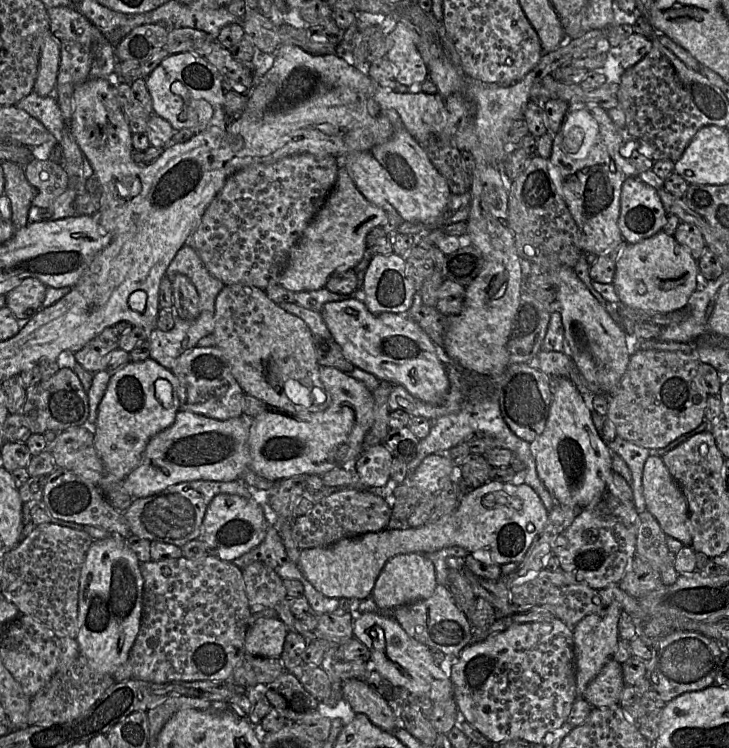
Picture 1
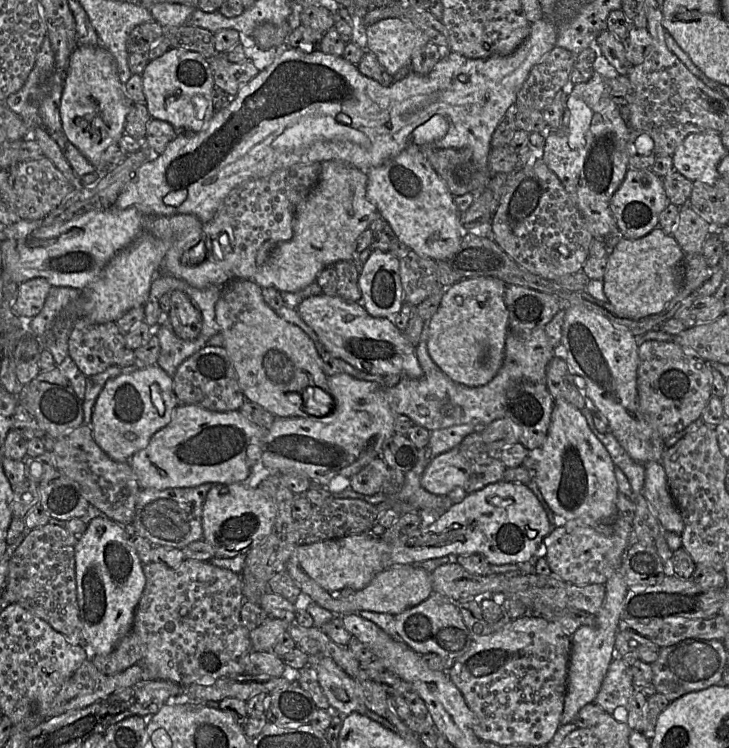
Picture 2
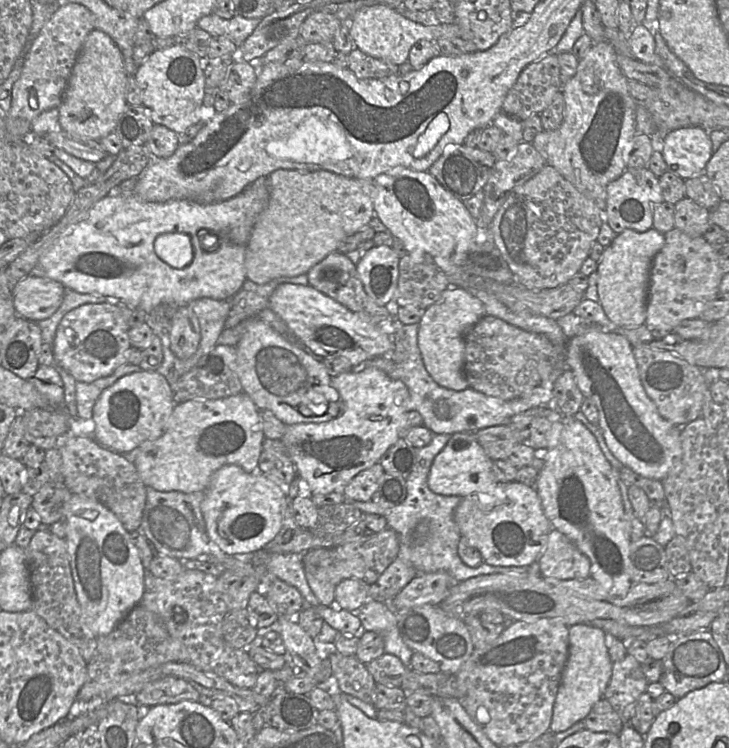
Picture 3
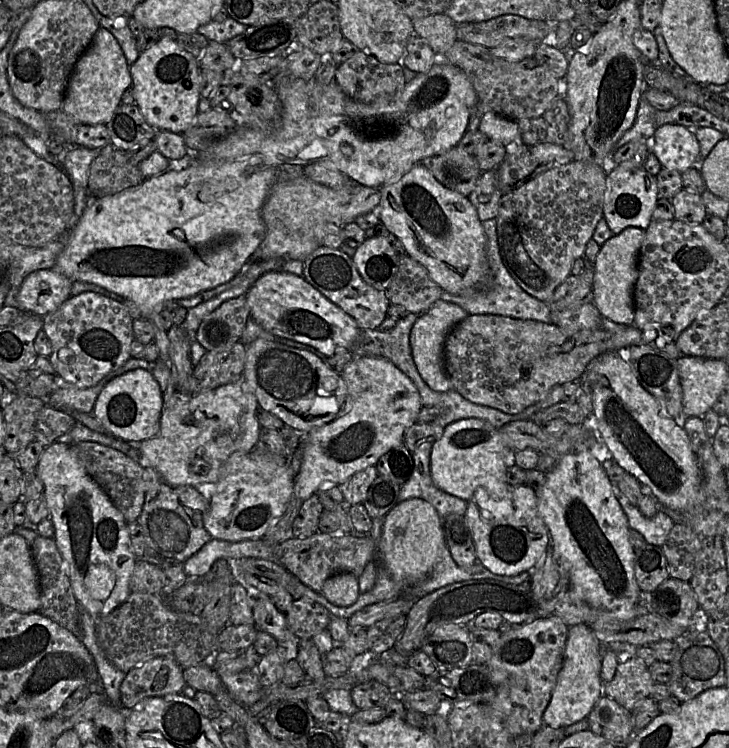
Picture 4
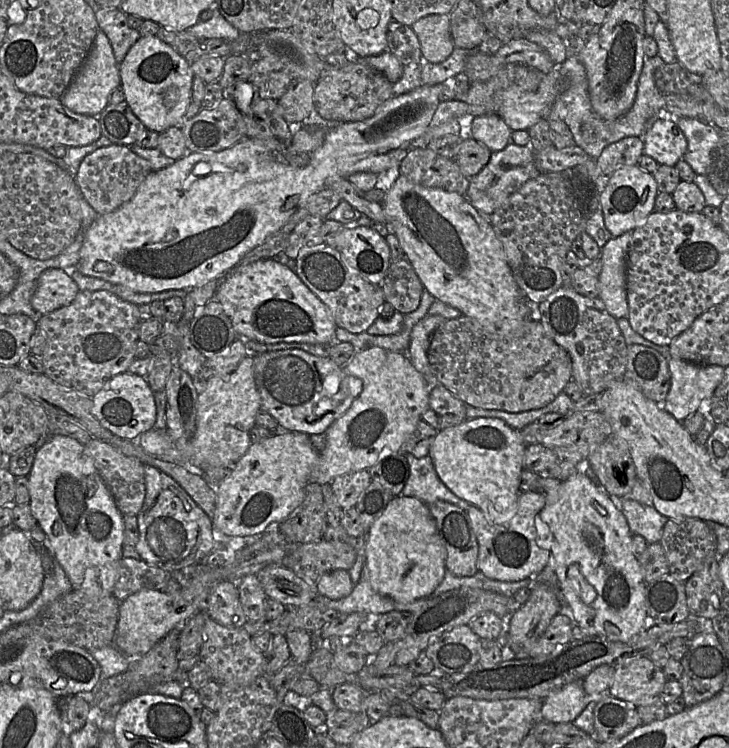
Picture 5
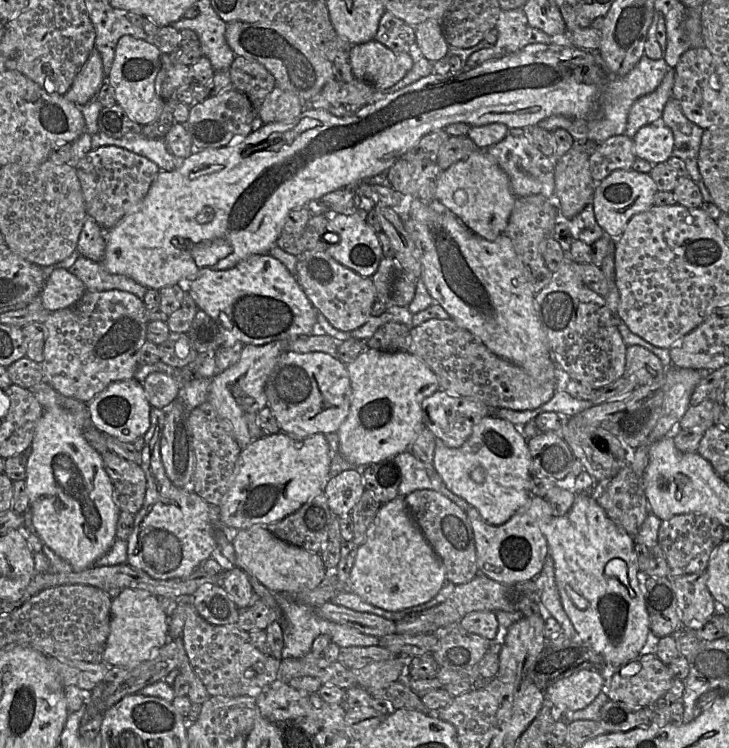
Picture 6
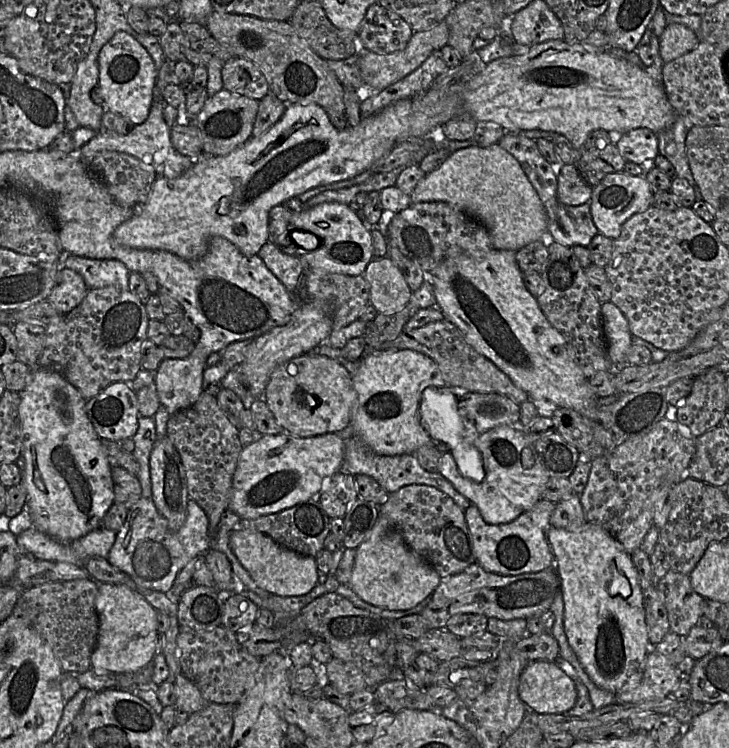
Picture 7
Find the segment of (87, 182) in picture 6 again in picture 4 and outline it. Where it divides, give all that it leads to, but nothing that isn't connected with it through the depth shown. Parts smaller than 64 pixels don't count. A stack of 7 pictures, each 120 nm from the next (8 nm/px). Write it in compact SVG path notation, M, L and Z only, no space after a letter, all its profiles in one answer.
M115 148L92 161L87 187L92 197L102 198L135 187L143 180L139 166L130 163L128 153Z

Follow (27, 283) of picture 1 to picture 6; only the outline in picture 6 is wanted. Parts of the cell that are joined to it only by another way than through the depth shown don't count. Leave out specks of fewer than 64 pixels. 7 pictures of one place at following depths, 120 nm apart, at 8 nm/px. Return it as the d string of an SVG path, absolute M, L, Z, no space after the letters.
M55 269L46 279L39 302L48 311L65 309L77 303L86 293L83 282L67 269Z

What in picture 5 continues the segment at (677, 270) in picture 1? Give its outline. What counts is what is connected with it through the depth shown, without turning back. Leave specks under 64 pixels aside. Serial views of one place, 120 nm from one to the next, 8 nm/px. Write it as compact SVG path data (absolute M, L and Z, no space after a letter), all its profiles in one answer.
M632 232L612 237L601 249L602 269L598 277L599 295L607 311L616 319L628 317L626 260Z

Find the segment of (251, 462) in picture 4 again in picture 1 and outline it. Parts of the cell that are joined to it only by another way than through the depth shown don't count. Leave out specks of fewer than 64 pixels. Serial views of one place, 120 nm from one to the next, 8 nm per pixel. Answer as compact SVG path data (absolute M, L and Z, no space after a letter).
M218 494L207 507L198 539L206 546L207 555L233 562L262 542L267 527L262 504L238 495Z

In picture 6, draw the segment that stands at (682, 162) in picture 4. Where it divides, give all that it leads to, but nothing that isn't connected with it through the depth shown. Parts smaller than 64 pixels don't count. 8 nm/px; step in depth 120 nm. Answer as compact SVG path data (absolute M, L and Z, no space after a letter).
M661 120L642 127L633 137L633 141L636 157L653 165L666 163L672 156L673 132Z

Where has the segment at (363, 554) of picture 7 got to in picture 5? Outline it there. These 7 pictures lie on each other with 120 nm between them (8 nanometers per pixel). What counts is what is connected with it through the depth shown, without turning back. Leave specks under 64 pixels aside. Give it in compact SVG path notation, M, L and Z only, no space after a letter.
M396 496L366 533L365 565L372 588L408 603L429 596L446 572L446 551L428 505L415 497Z

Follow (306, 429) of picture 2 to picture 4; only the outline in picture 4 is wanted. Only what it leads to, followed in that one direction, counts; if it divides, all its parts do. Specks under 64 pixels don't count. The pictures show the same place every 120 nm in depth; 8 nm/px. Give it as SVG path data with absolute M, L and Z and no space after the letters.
M370 356L356 358L347 364L340 376L347 387L346 400L333 421L304 434L302 463L285 513L261 540L279 544L294 538L292 523L305 500L325 487L338 486L356 472L374 466L383 454L404 443L405 433L417 422L417 416L422 407L419 392L412 380L388 359Z

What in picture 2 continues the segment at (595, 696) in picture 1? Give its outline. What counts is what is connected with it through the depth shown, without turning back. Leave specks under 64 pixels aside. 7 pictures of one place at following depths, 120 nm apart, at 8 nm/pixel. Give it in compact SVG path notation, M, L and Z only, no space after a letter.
M614 657L594 702L617 721L625 723L627 705L634 689L631 666L620 657Z

